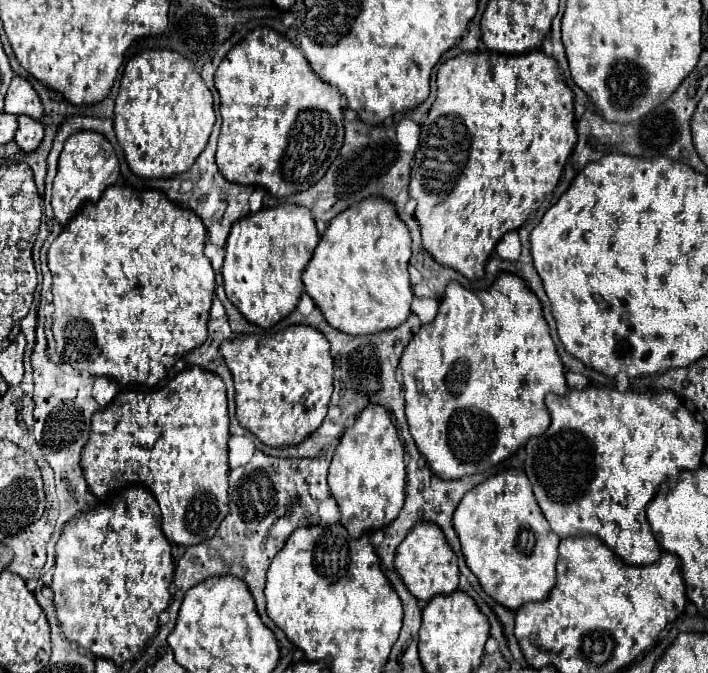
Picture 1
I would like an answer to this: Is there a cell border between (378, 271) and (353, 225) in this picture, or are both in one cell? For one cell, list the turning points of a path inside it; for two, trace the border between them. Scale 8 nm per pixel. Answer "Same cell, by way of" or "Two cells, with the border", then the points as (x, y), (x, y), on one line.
Same cell, by way of (359, 251)

